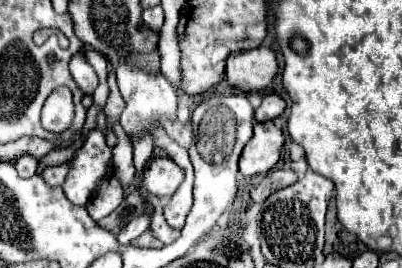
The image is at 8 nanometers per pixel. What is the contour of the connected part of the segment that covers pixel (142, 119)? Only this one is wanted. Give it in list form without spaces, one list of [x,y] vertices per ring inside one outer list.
[[[122,61],[116,67],[116,77],[120,93],[126,99],[126,109],[120,115],[120,125],[128,135],[136,137],[140,133],[146,133],[152,123],[162,123],[164,119],[170,121],[176,119],[176,89],[162,73],[150,73],[142,67],[128,65],[126,61]]]

